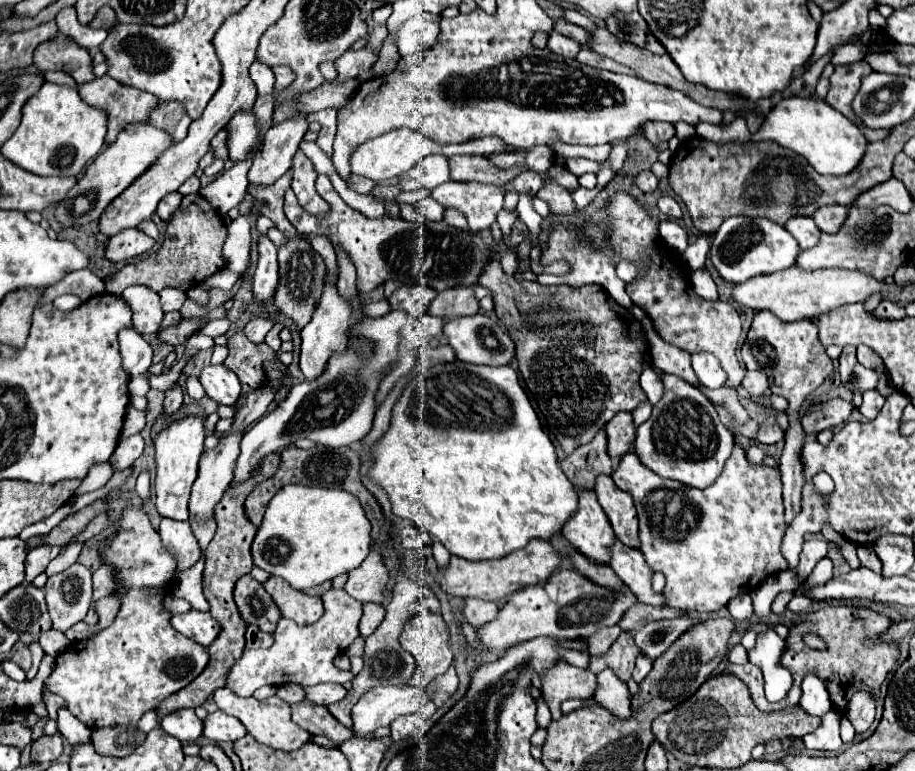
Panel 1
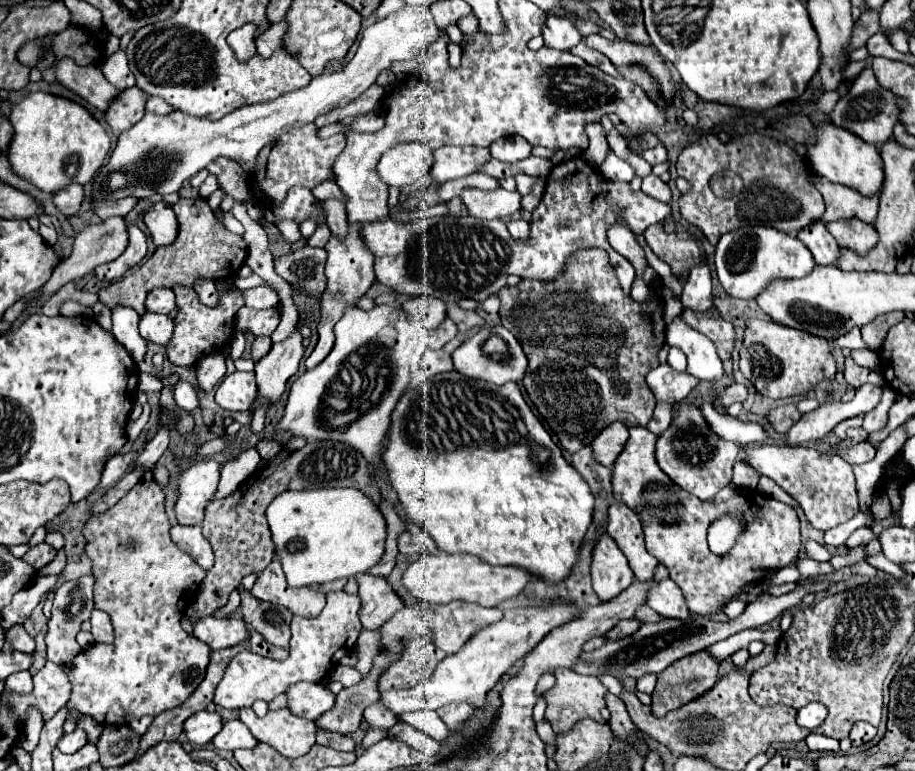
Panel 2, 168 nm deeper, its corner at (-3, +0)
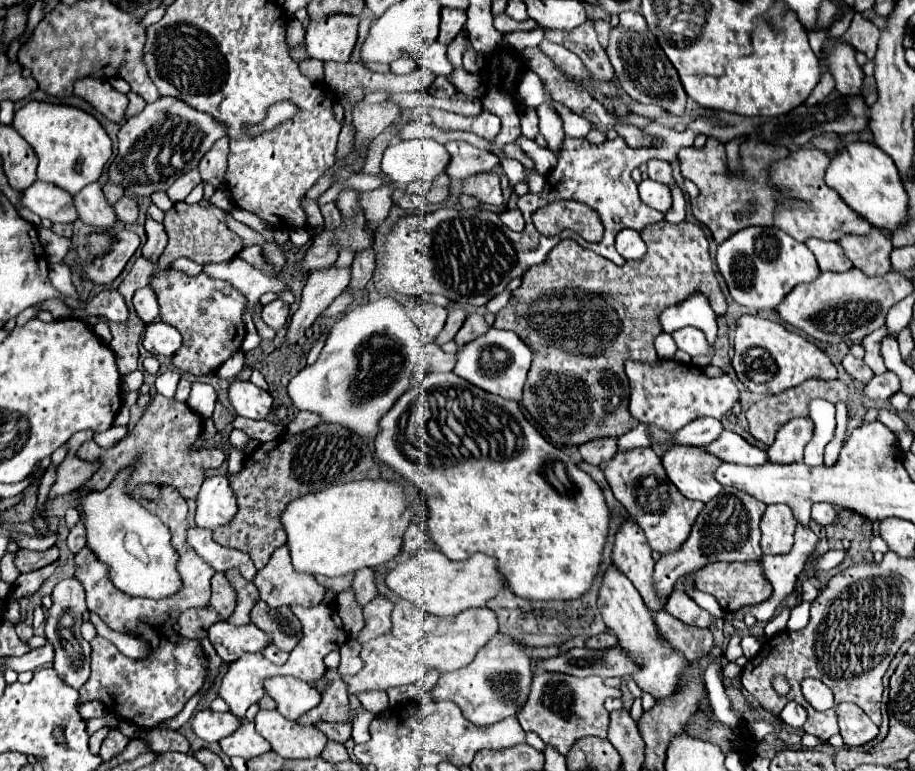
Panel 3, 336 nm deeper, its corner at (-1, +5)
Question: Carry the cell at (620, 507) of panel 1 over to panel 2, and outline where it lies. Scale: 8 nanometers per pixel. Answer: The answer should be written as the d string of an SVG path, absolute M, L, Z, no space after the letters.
M615 501L609 507L609 525L607 535L613 535L617 547L629 561L631 571L639 581L653 579L653 569L657 567L657 559L647 553L643 543L641 521L635 511L631 511L621 501Z

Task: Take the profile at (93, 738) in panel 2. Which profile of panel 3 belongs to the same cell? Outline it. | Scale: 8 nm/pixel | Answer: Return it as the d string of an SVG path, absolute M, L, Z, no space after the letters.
M103 726L101 730L97 730L97 732L89 738L89 746L91 746L91 752L93 752L93 754L99 754L99 746L101 746L101 742L105 740L107 734L109 734L109 728Z

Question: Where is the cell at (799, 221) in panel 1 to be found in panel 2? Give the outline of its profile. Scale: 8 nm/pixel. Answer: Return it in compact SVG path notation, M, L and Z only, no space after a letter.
M811 223L801 229L797 237L805 243L805 247L813 253L817 265L835 265L839 261L841 249L837 249L837 241L821 223Z

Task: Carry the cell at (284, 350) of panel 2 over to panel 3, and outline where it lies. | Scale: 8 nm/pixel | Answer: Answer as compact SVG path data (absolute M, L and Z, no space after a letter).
M331 266L331 270L315 270L309 274L299 308L287 324L285 346L295 346L297 340L305 334L305 328L309 328L315 318L347 288L349 272L349 268Z

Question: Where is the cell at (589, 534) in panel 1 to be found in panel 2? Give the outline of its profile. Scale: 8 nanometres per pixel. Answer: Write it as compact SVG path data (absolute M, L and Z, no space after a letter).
M603 535L599 541L601 543L597 543L593 549L591 579L599 601L605 603L625 591L633 583L635 575L625 555L621 555L619 547L609 535Z

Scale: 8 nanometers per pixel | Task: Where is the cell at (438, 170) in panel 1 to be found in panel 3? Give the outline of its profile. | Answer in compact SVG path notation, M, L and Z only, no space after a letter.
M447 142L445 150L451 154L449 166L445 170L451 180L463 180L479 172L489 172L499 164L497 154L475 148L469 142Z

